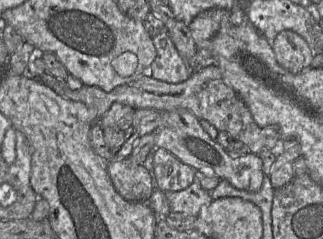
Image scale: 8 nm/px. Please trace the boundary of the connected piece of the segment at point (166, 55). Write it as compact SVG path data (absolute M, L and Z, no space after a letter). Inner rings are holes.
M164 28L152 39L156 48L156 57L148 69L148 74L160 81L173 84L187 80L192 69L183 60L167 29Z

